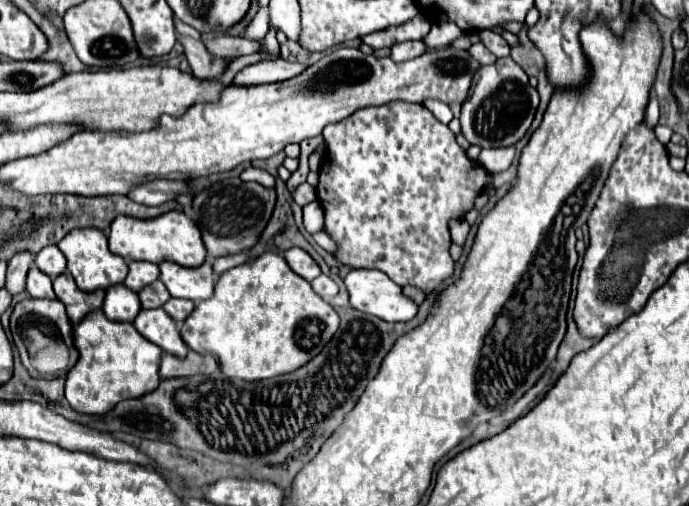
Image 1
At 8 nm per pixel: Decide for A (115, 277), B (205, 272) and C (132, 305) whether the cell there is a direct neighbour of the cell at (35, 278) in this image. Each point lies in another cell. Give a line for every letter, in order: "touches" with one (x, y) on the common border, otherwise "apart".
A: apart
B: apart
C: apart

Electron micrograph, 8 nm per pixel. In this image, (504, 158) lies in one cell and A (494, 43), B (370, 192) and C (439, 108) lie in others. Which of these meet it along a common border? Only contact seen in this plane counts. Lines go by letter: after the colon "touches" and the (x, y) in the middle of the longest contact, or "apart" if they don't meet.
A: apart
B: touches (484, 168)
C: apart

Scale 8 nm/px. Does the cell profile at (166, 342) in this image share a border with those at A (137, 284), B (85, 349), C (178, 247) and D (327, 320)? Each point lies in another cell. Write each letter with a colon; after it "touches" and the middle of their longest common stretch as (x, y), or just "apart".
A: apart
B: touches (147, 339)
C: apart
D: touches (181, 337)

